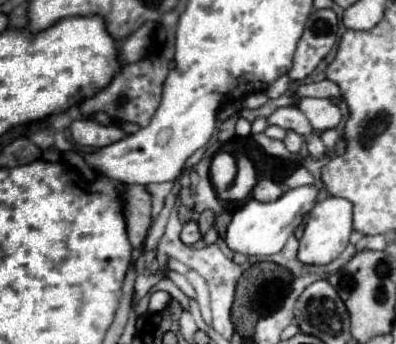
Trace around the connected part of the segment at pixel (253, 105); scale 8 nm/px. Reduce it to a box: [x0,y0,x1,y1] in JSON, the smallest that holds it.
[243,93,269,109]

